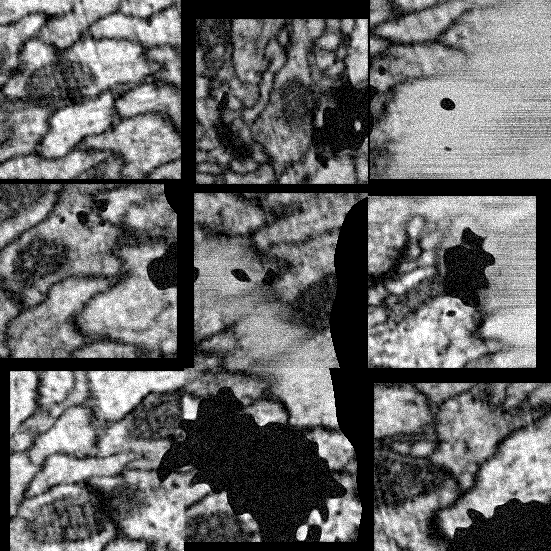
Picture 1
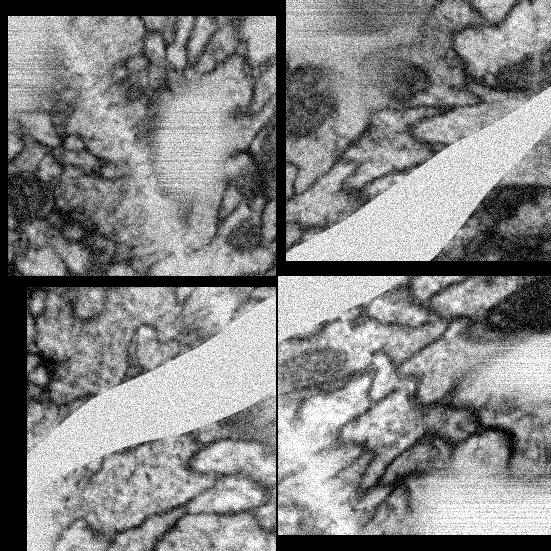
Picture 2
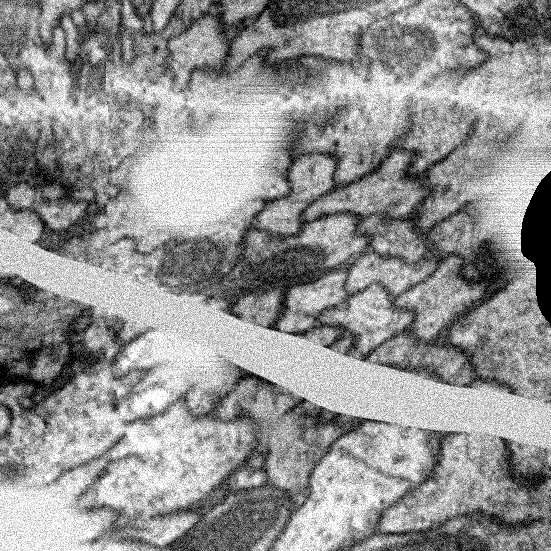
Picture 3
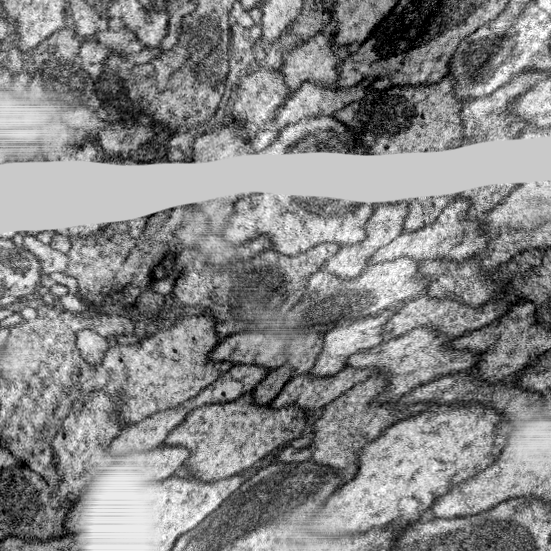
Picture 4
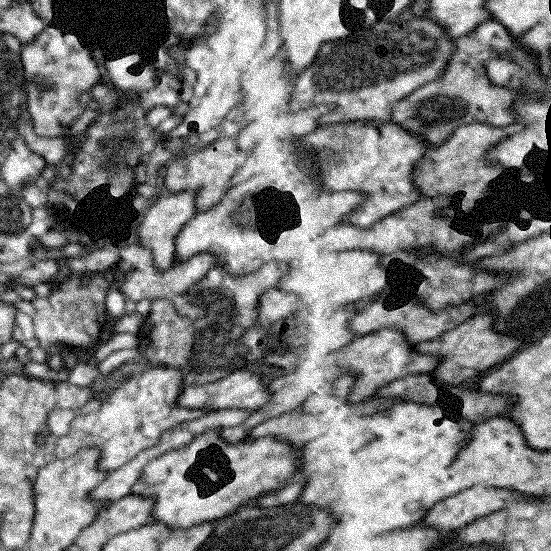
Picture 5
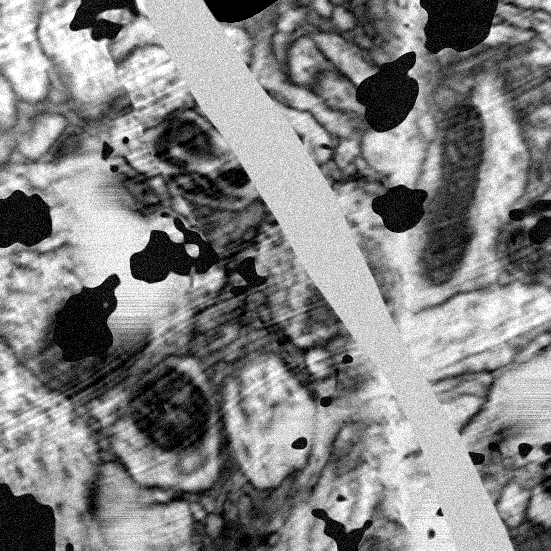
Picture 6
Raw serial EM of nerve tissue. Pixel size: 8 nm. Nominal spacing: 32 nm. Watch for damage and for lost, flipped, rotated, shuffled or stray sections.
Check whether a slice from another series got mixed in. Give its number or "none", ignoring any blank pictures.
6

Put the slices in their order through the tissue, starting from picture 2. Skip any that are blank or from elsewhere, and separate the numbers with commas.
2, 3, 4, 1, 5

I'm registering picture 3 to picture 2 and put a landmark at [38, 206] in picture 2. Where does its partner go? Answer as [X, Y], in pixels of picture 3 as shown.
[19, 167]

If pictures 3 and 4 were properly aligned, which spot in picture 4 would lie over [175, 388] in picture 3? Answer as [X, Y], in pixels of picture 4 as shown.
[245, 386]

